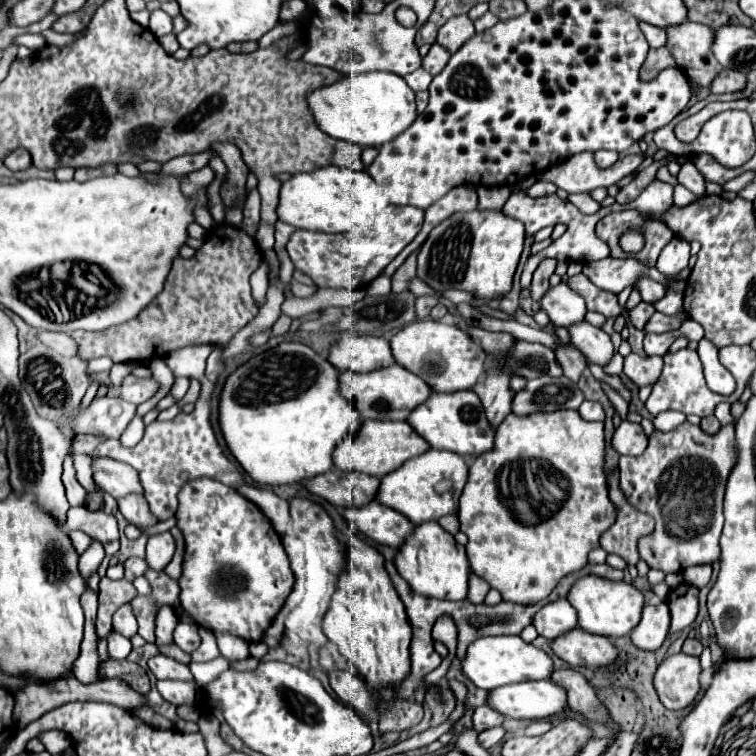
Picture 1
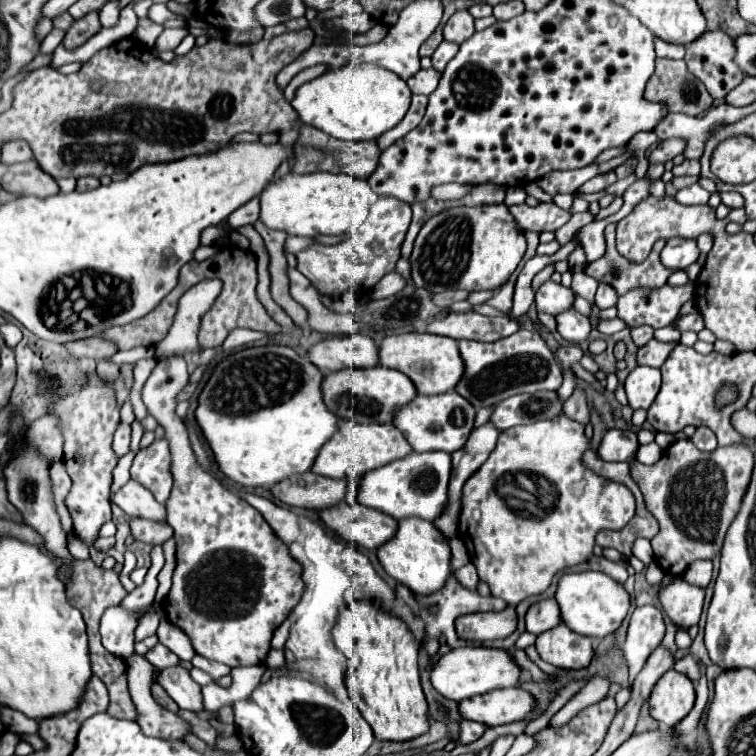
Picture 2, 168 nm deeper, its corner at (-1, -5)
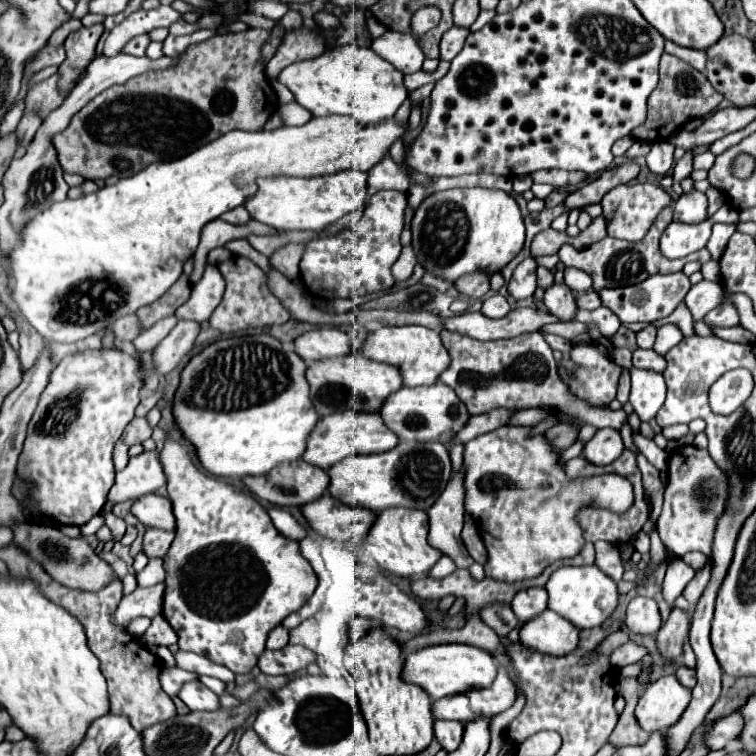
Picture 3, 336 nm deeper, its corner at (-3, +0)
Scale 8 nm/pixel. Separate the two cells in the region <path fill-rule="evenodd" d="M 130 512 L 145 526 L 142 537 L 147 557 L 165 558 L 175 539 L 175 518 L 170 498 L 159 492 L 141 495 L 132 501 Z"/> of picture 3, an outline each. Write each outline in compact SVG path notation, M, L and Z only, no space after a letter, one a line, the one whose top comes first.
M159 492L147 493L133 500L130 512L145 528L175 531L176 523L170 498Z
M145 528L142 537L143 552L147 557L165 558L170 549L172 541L175 539L175 531L165 531L165 529Z

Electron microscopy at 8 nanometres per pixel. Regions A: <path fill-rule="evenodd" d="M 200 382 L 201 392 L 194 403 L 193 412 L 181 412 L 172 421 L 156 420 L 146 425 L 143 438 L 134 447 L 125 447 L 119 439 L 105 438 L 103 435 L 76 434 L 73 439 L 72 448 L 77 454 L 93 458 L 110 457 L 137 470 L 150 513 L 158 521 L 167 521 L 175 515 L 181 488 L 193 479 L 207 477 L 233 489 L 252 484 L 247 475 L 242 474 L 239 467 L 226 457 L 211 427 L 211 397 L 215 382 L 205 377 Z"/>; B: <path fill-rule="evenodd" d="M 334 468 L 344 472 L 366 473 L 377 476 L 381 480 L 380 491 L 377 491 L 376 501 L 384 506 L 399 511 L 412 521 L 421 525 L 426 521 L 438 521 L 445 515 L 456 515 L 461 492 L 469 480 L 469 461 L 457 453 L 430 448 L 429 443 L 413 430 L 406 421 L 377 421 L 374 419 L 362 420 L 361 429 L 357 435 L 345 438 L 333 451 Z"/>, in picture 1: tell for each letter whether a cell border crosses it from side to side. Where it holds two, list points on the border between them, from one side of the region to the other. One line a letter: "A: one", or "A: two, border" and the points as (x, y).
A: one
B: two, border (430, 448), (421, 454), (409, 458), (397, 468), (385, 474), (381, 479)

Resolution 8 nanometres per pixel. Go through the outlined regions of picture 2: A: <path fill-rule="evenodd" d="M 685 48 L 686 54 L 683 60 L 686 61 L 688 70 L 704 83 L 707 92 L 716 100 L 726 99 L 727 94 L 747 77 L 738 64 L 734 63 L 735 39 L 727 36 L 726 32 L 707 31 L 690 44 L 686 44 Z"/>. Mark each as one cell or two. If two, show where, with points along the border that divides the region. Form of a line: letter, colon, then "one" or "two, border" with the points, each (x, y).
A: one

